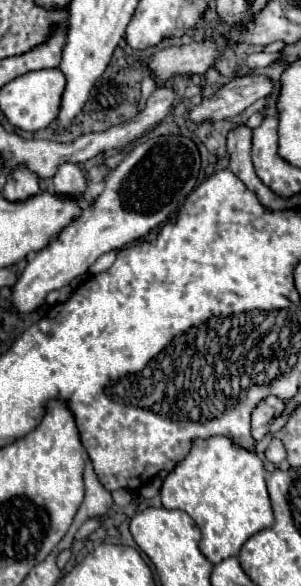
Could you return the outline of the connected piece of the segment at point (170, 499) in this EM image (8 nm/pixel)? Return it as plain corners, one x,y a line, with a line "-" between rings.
226,436
192,440
188,456
166,476
160,496
164,508
184,510
200,528
200,552
218,564
224,558
238,556
240,546
256,532
274,524
270,498
266,492
264,462
256,452
240,448

